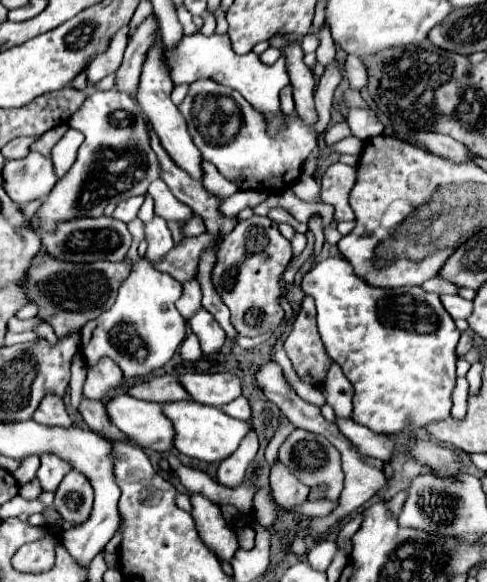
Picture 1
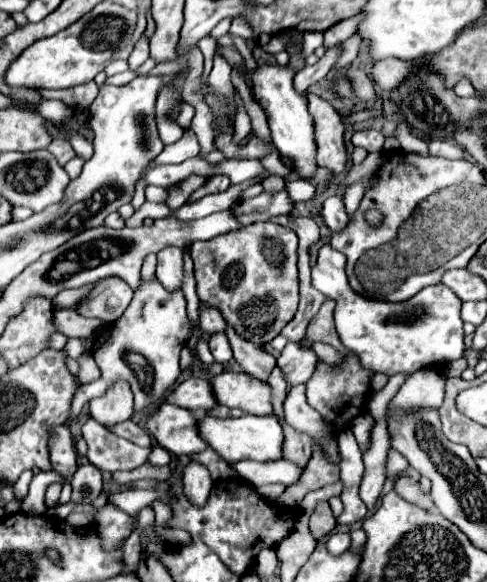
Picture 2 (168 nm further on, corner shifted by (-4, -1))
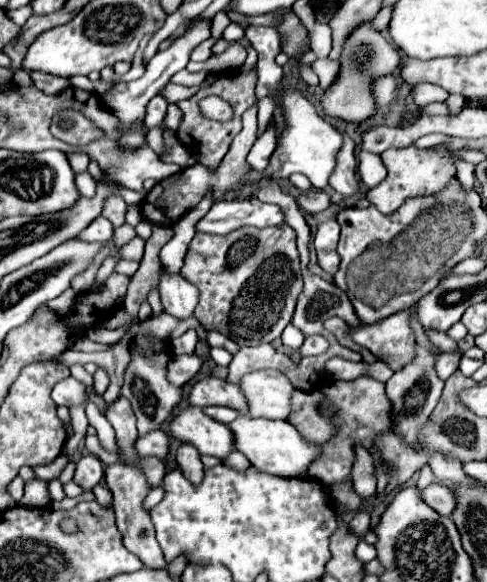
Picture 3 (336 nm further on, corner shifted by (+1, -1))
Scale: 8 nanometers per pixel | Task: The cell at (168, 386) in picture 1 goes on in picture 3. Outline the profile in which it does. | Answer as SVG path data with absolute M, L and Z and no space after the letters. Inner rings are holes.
M205 377L193 385L189 395L191 405L207 407L207 405L225 405L237 409L241 415L249 415L247 399L239 385L231 385L229 381L217 377Z

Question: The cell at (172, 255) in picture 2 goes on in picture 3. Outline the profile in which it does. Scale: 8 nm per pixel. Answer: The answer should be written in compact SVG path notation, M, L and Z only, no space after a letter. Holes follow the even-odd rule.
M163 271L159 293L161 293L161 301L167 315L175 319L193 317L193 311L199 301L199 291L181 275L167 275Z

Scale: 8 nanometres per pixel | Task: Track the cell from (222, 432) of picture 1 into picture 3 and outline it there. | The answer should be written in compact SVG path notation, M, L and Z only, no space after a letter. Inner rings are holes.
M239 415L229 427L235 435L237 451L241 451L259 471L265 471L271 475L299 477L321 455L321 445L307 441L303 433L299 433L287 421L269 421L269 419L253 419L253 417Z

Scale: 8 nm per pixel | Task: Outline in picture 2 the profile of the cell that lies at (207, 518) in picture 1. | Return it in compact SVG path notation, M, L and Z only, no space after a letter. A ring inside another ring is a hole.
M188 463L184 467L184 495L188 495L188 501L196 507L204 507L208 501L208 495L214 487L214 481L210 479L210 473L200 463Z

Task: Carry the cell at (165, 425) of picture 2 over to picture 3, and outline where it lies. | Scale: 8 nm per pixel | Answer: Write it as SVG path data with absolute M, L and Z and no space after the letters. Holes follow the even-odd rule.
M199 407L185 409L169 423L169 427L175 439L195 445L201 455L225 459L235 451L235 437L231 435L229 425L207 417Z

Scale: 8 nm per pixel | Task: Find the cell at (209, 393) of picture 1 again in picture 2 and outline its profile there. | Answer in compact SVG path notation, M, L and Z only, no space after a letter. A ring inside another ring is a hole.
M220 373L210 379L210 387L220 405L238 407L250 415L272 415L270 385L248 373Z

